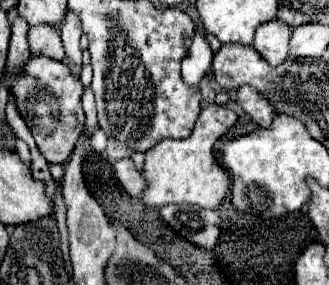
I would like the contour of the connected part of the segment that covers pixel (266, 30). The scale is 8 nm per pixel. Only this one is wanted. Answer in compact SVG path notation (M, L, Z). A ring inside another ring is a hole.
M269 20L257 28L253 48L271 66L279 66L289 58L289 36L291 36L291 26L279 20Z

